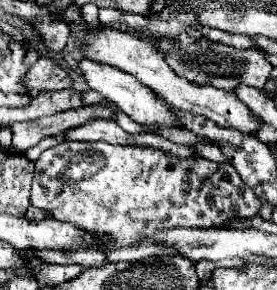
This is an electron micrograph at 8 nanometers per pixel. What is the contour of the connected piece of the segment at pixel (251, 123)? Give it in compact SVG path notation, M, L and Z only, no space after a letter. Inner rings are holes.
M101 26L97 32L91 32L87 28L87 42L81 48L85 50L89 60L115 66L115 68L135 76L141 84L153 88L161 98L165 96L165 100L169 104L173 104L175 108L179 108L183 112L189 112L189 114L195 114L195 116L205 116L207 120L213 120L221 128L233 128L233 130L239 130L239 132L249 134L249 136L255 136L261 128L261 120L237 98L237 94L223 92L219 88L207 86L207 84L199 86L199 84L193 84L185 78L179 78L167 66L167 62L155 50L153 44L137 38L135 34L125 34L125 32L119 32L119 30L113 30L113 28L105 28L105 26Z

